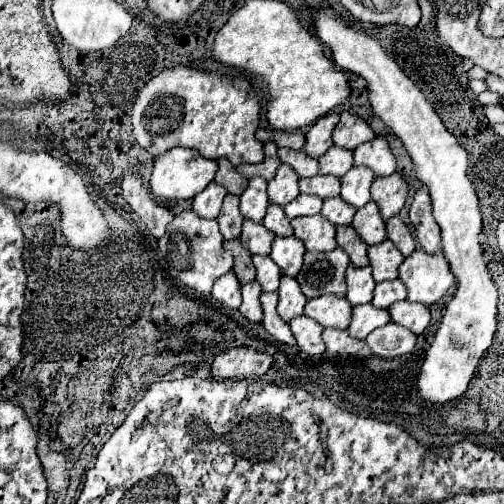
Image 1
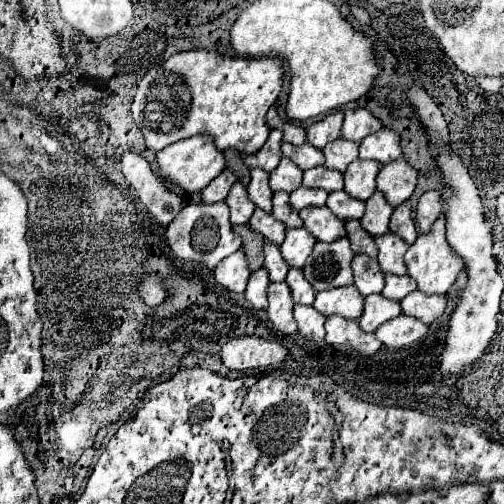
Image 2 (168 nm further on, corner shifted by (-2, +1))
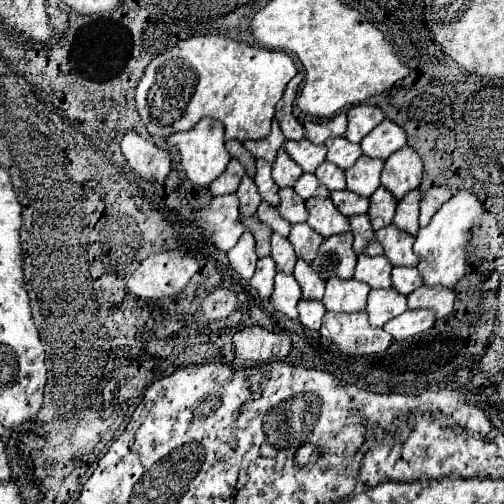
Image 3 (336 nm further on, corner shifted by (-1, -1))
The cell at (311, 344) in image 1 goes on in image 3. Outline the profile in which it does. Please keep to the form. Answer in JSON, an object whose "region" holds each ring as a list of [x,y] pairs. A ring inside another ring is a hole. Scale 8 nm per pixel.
{"region":[[[302,299],[298,303],[298,311],[300,311],[300,323],[308,329],[320,329],[320,323],[322,323],[322,317],[326,313],[326,307],[322,301],[308,301],[308,299]]]}

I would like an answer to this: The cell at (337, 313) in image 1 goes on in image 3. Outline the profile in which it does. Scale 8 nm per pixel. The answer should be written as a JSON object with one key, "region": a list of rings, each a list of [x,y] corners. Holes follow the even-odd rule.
{"region":[[[332,277],[326,281],[326,293],[322,303],[328,311],[336,313],[352,313],[366,309],[366,297],[370,287],[356,279],[340,279]]]}

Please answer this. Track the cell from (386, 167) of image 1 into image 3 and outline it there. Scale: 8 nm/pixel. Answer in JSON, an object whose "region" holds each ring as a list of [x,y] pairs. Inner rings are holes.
{"region":[[[384,119],[378,127],[374,127],[364,139],[362,139],[362,153],[368,157],[388,159],[394,151],[402,149],[406,145],[406,133],[400,125],[396,125],[390,119]]]}

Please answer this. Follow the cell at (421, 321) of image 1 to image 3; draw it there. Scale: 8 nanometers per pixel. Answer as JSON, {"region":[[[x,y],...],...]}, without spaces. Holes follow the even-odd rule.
{"region":[[[422,285],[408,295],[410,309],[428,307],[436,311],[436,317],[446,317],[452,311],[452,305],[454,305],[454,291],[442,285],[436,285],[436,287]]]}

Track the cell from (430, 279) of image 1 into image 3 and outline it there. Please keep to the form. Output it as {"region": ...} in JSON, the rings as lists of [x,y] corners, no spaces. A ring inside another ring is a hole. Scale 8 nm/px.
{"region":[[[462,189],[450,201],[446,201],[432,221],[418,231],[414,251],[420,255],[420,273],[424,277],[424,285],[444,285],[452,289],[466,273],[466,245],[470,243],[472,229],[480,225],[484,213],[484,203],[478,199],[474,191]]]}

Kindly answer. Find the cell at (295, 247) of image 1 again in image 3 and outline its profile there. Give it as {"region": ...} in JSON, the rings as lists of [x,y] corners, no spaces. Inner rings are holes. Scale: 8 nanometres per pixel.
{"region":[[[300,223],[300,225],[292,225],[288,241],[294,245],[296,255],[300,259],[312,263],[314,257],[316,257],[316,253],[318,253],[318,247],[324,241],[324,237],[316,235],[316,231],[308,223]]]}

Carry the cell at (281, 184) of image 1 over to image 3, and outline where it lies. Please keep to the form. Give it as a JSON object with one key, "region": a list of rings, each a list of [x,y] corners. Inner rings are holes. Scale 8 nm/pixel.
{"region":[[[280,147],[278,157],[274,161],[274,169],[272,169],[272,177],[280,187],[294,187],[296,179],[302,175],[302,167],[290,159],[290,155],[284,151],[284,147]]]}

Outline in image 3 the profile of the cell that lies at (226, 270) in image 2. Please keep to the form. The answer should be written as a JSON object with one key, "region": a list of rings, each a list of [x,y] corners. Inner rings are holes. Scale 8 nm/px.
{"region":[[[244,231],[242,237],[238,239],[238,243],[228,251],[230,265],[242,279],[250,279],[254,275],[256,261],[258,261],[254,245],[256,245],[254,235],[250,231]]]}

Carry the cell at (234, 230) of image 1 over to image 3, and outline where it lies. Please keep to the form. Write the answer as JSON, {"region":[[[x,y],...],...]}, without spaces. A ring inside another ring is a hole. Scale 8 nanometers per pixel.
{"region":[[[244,175],[244,179],[242,179],[236,195],[240,199],[240,213],[242,215],[256,215],[256,209],[258,209],[262,197],[258,193],[256,183],[248,175]]]}

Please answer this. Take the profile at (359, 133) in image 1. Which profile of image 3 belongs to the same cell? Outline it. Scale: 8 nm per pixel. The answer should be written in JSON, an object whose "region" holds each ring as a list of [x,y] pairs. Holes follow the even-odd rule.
{"region":[[[354,105],[348,111],[348,131],[346,131],[346,139],[352,143],[360,143],[364,139],[364,135],[368,135],[382,119],[384,119],[384,111],[376,105]]]}

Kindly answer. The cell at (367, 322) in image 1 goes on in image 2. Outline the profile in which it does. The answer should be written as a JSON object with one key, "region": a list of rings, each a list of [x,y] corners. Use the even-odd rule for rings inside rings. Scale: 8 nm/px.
{"region":[[[373,295],[373,297],[365,297],[365,311],[359,319],[359,327],[365,333],[375,333],[375,329],[379,325],[383,325],[385,321],[393,319],[401,315],[401,307],[399,301],[389,301],[381,295]]]}

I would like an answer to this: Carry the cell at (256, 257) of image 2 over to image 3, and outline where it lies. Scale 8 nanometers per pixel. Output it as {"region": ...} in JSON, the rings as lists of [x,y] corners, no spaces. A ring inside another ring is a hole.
{"region":[[[244,215],[242,223],[256,237],[256,253],[258,253],[258,257],[266,257],[270,253],[270,235],[272,235],[272,229],[266,223],[262,223],[260,219],[256,219],[256,215]]]}

